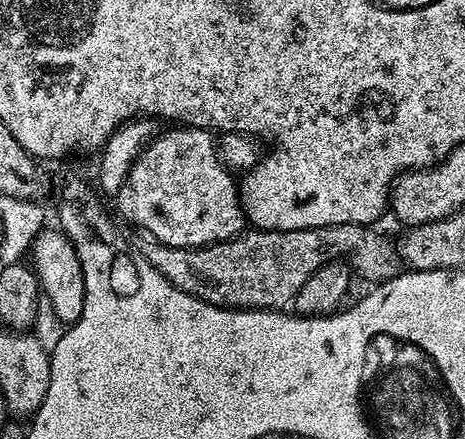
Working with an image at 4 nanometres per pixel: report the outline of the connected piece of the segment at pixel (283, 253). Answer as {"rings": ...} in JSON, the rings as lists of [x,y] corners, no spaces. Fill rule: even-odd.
{"rings":[[[345,223],[335,227],[309,227],[306,231],[260,231],[247,230],[237,239],[225,239],[223,243],[210,243],[207,247],[170,247],[166,243],[146,241],[140,247],[140,254],[152,264],[176,289],[188,293],[197,299],[208,301],[217,307],[231,309],[253,309],[255,311],[269,311],[282,309],[293,304],[297,291],[317,270],[329,263],[345,257],[351,268],[358,271],[370,281],[385,281],[393,279],[400,271],[400,255],[394,247],[381,235],[366,225]]]}

